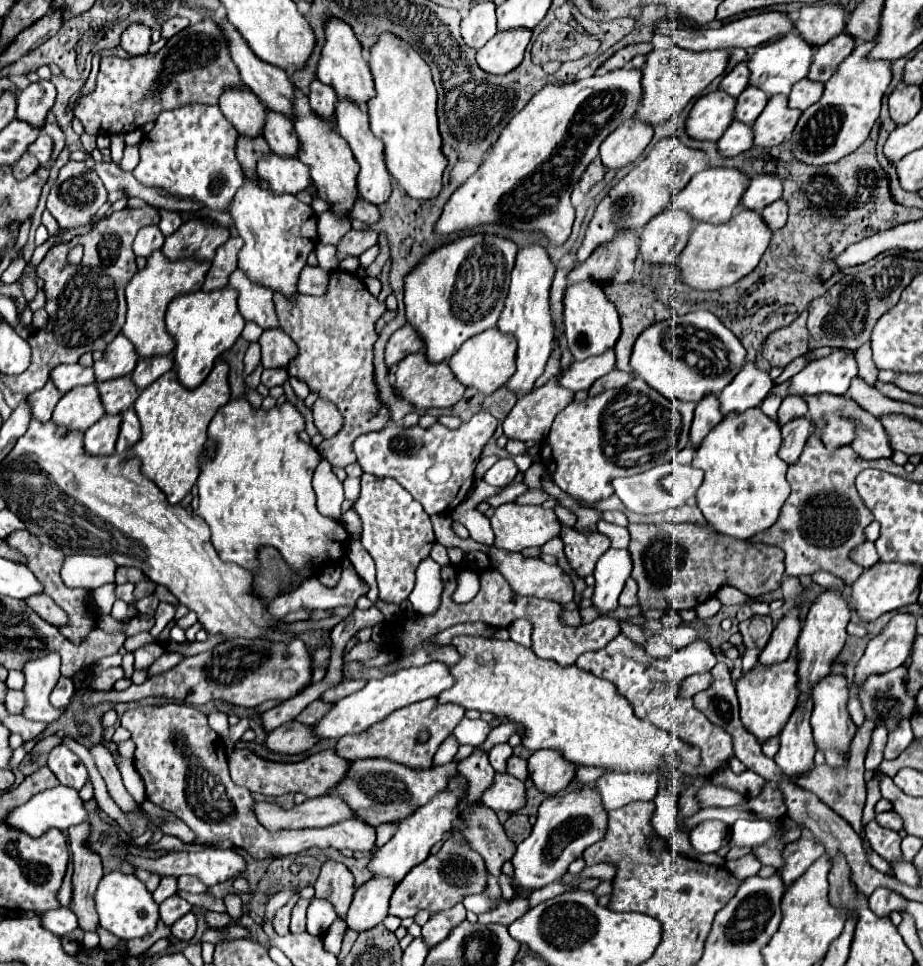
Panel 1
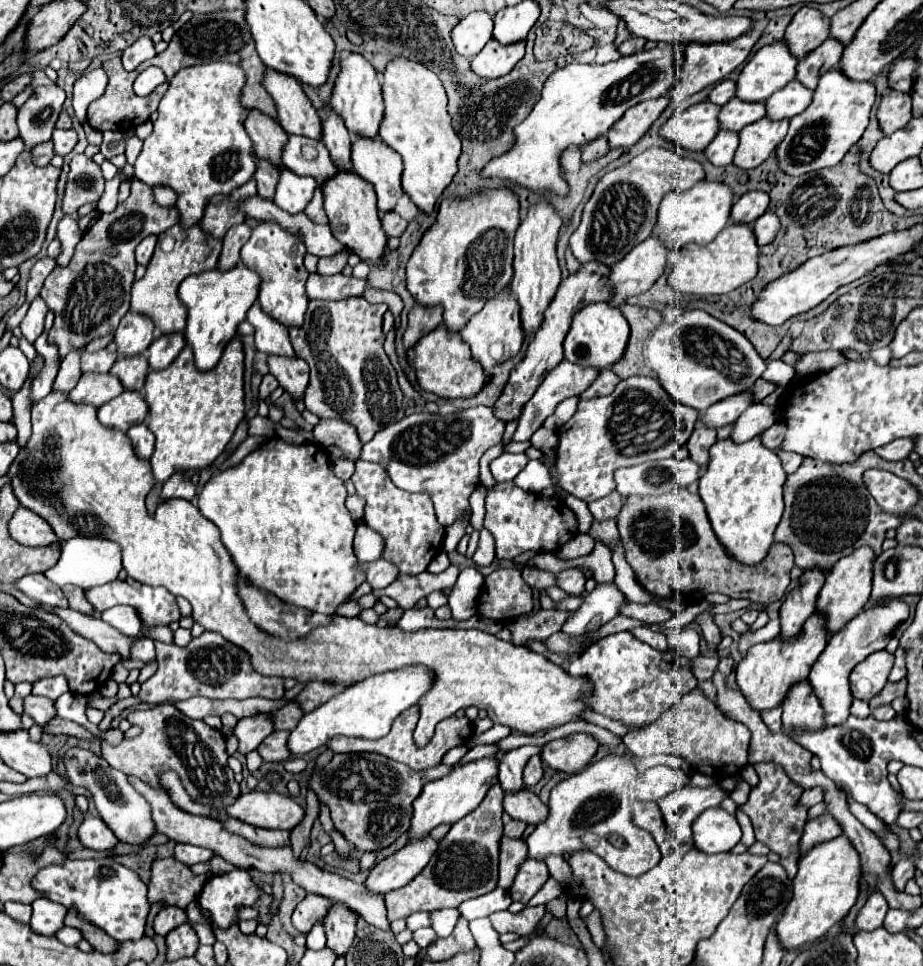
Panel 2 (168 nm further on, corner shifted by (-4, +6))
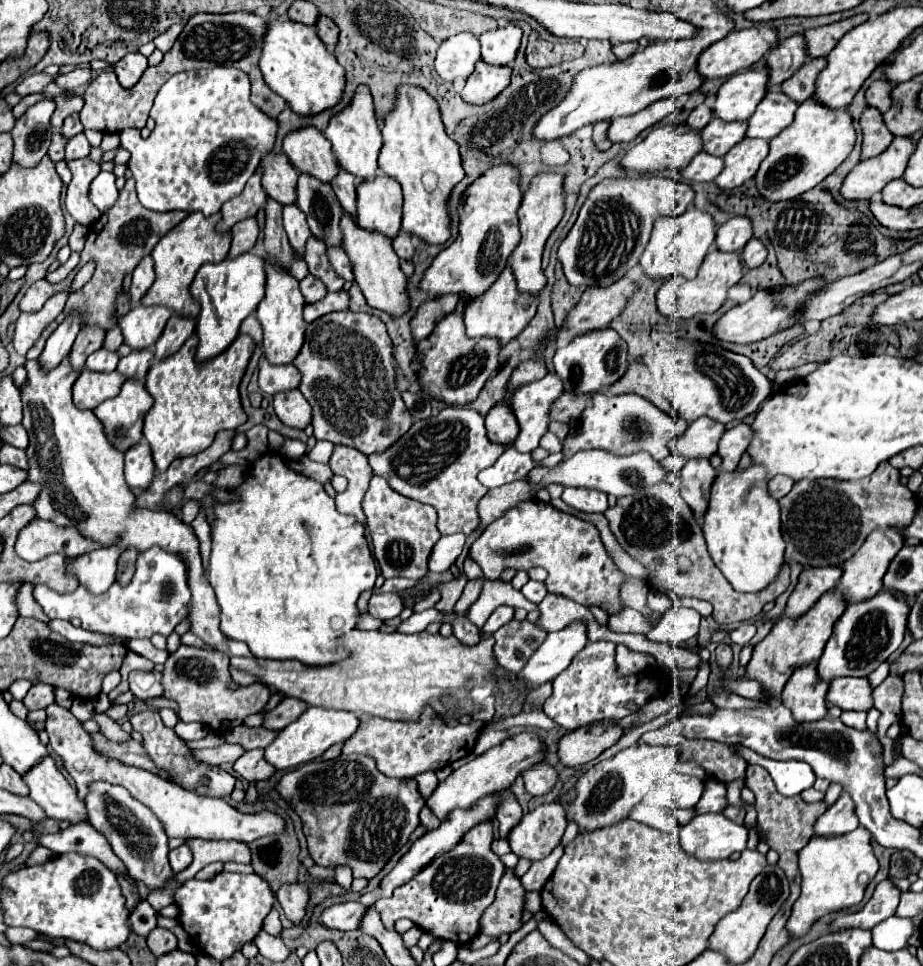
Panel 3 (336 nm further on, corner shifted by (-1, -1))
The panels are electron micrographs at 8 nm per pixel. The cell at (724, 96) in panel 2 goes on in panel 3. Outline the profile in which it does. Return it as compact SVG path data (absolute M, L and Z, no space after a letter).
M700 104L698 108L694 108L690 112L690 116L686 120L686 126L690 130L702 130L708 124L708 120L712 120L712 110L710 110L708 104Z

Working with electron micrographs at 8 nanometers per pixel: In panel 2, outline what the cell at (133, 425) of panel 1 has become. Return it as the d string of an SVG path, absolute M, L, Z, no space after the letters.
M139 423L135 427L131 427L127 431L127 437L131 439L133 447L135 447L135 453L141 457L141 459L149 459L151 453L153 453L153 443L155 443L155 435L149 431L149 427L145 423Z

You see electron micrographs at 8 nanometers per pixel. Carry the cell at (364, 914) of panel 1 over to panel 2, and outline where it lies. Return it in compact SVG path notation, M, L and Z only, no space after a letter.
M425 837L423 841L407 843L403 849L383 859L369 871L369 877L365 879L365 887L371 893L387 895L389 891L407 885L429 863L435 849L437 843L431 837Z

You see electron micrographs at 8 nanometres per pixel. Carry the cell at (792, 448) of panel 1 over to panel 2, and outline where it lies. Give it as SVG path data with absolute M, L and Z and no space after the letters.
M777 451L777 455L783 461L783 469L787 473L795 473L799 469L799 465L803 463L803 455L795 455L795 453L789 453L789 451Z

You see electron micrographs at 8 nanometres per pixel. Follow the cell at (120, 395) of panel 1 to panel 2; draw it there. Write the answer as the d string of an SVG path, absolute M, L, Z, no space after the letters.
M139 355L139 357L131 357L131 359L119 357L109 373L119 377L119 381L123 383L123 387L127 391L141 391L145 377L149 373L147 355Z

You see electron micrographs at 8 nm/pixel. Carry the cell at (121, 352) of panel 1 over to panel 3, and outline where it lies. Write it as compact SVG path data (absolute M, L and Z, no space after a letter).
M134 306L120 320L124 342L132 350L144 350L154 346L170 316L172 314L168 314L164 306Z

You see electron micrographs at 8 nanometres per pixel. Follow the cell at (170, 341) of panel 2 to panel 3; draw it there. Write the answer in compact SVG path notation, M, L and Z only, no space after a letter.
M170 318L164 334L154 344L154 352L156 352L154 358L162 360L162 358L174 354L194 334L194 328L196 328L194 318Z

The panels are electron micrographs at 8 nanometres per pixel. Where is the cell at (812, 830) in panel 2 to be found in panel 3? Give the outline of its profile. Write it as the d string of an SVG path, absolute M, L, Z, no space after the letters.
M840 794L840 798L818 818L814 832L818 836L838 836L838 834L846 834L858 828L856 822L856 812L852 806L852 798L848 798L848 794Z

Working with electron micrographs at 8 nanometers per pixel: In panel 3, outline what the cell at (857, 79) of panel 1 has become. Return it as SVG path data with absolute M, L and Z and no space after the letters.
M808 98L798 106L794 122L770 140L770 152L754 176L760 196L768 202L782 202L812 190L844 162L852 152L854 142L856 132L846 108L830 110L814 98Z

